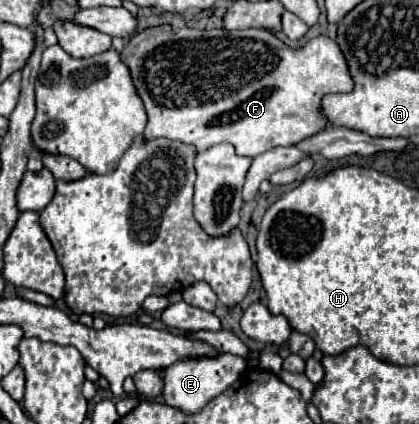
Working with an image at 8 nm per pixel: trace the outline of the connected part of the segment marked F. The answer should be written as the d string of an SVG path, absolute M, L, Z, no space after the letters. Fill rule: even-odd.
M159 25L131 37L121 51L121 61L129 67L133 85L149 117L143 131L145 141L167 137L195 145L197 153L225 141L235 147L237 155L253 159L257 153L265 153L273 147L295 145L325 129L325 121L321 121L321 113L317 113L317 101L321 101L325 93L349 93L349 89L353 89L353 81L345 69L345 57L341 57L341 49L335 41L315 37L305 47L291 49L265 29L199 31Z

